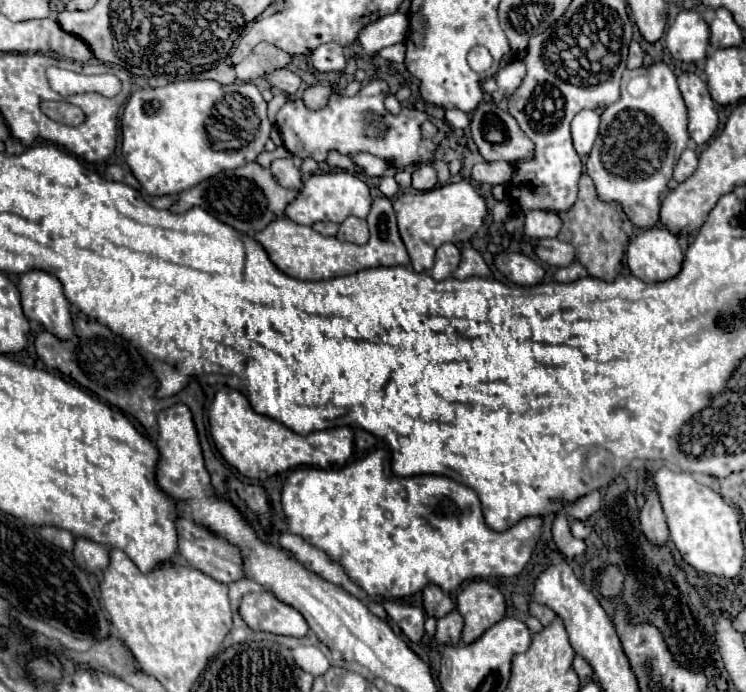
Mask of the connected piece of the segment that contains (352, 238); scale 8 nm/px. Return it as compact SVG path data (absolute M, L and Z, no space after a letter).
M349 216L337 232L337 238L341 242L353 242L353 244L365 244L369 240L369 228L367 222L355 216Z

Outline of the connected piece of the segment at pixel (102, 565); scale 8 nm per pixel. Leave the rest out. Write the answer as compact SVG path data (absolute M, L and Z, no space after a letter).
M75 538L73 558L79 568L85 568L87 572L99 572L105 570L109 564L109 550L93 540Z

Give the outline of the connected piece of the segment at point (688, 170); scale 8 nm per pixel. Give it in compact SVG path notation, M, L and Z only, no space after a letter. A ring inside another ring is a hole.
M687 148L683 154L681 154L681 158L679 158L679 162L677 162L677 166L675 166L675 174L673 174L673 178L677 180L677 182L685 182L689 176L693 176L693 172L697 170L697 152L693 150L693 148Z

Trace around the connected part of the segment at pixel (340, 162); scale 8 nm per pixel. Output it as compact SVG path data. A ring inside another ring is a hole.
M329 152L329 156L327 156L327 160L325 160L329 166L335 166L335 168L341 168L341 170L353 170L353 172L361 172L347 156L343 156L343 154L339 154L339 152Z

